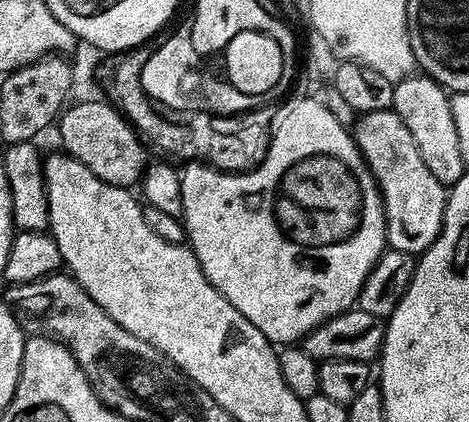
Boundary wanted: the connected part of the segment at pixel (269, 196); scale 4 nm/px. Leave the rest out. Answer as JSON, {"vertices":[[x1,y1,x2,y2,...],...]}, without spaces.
{"vertices":[[313,97,309,99,296,99,296,107,291,107,287,113,280,114,280,131,276,131,276,143,272,146,272,155,268,163,256,171,255,177,244,179,224,179,214,174,211,166,188,167,180,171,182,181,182,209,184,210,182,222,186,232,187,246,192,248,200,268,205,277,274,345,292,345,303,340,318,325,330,321,335,315,349,310,359,300,360,290,374,265,380,260,380,255,386,249,386,221,384,220,384,202,380,196,380,186,377,185,372,170,366,165,364,156,356,148,353,132,345,124,330,113,330,109,320,100]]}

